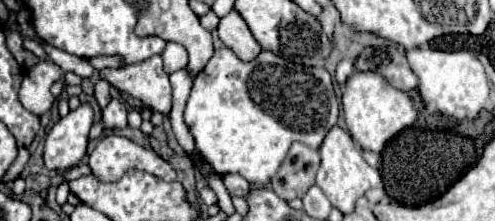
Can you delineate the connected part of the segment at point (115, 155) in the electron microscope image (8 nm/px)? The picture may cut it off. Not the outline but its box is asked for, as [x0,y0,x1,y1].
[89,134,175,182]

